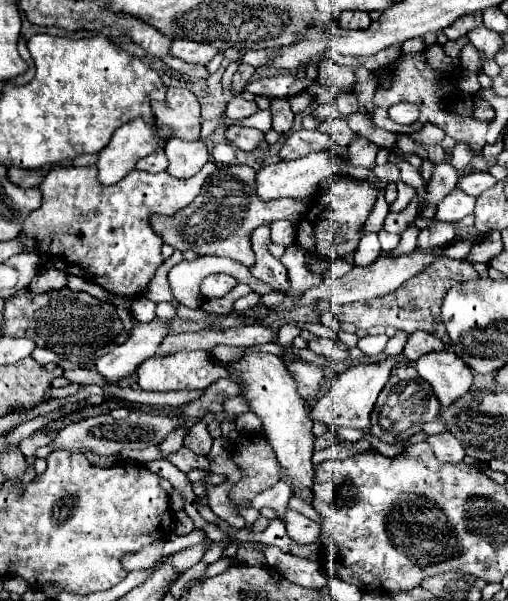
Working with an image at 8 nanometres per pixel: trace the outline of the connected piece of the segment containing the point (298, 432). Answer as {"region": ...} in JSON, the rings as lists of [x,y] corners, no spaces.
{"region":[[[247,348],[247,352],[227,364],[227,370],[233,372],[237,378],[237,384],[241,388],[241,398],[249,404],[249,410],[257,414],[263,422],[263,432],[277,456],[279,466],[283,468],[285,476],[291,480],[293,494],[299,494],[303,490],[311,490],[315,470],[313,470],[313,440],[315,436],[311,434],[313,422],[309,422],[309,406],[301,400],[297,392],[295,380],[289,376],[283,360],[275,354],[263,354],[263,352],[253,352]]]}

